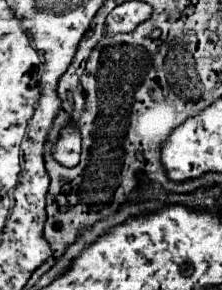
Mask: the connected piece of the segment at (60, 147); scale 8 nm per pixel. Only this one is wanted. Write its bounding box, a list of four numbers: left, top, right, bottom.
[53,125,81,167]

